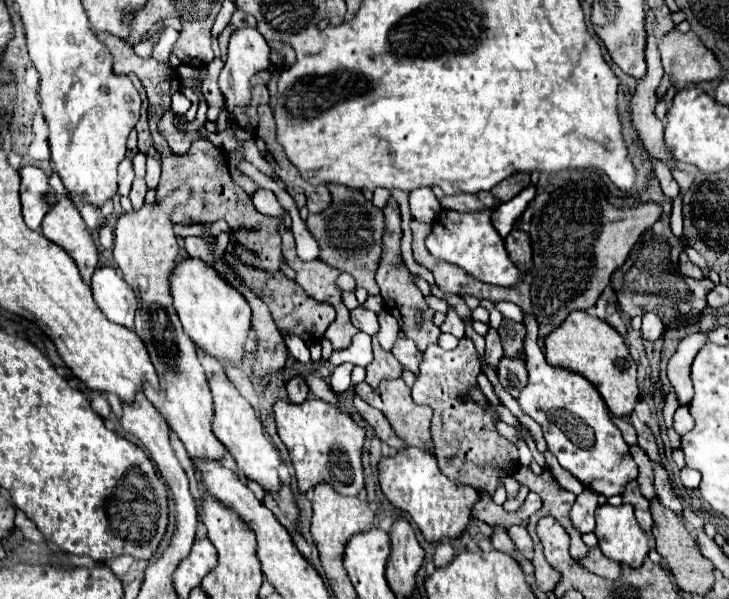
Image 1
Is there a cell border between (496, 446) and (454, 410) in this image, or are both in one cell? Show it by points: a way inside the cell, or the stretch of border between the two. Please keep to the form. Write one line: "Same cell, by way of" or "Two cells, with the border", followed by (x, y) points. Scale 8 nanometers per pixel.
Same cell, by way of (492, 438), (483, 435)

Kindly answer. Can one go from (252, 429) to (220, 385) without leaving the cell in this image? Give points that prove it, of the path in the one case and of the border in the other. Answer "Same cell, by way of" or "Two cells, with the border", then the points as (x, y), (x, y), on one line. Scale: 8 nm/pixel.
Same cell, by way of (237, 407)

